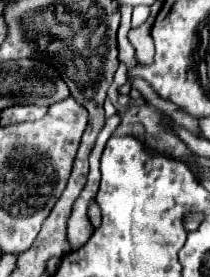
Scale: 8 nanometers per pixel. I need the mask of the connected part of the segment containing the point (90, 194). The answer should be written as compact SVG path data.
M111 116L105 120L105 126L103 130L99 132L97 136L97 142L89 154L89 176L87 176L87 184L83 188L83 194L79 194L79 198L75 200L75 206L73 206L73 214L69 218L69 246L71 250L77 250L79 246L83 246L91 234L93 234L93 226L89 222L89 216L87 216L87 210L89 210L89 204L95 200L97 196L97 190L99 190L100 180L101 180L101 170L100 170L100 160L107 143L107 140L111 138L111 134L115 132L115 128L119 126L121 118Z

